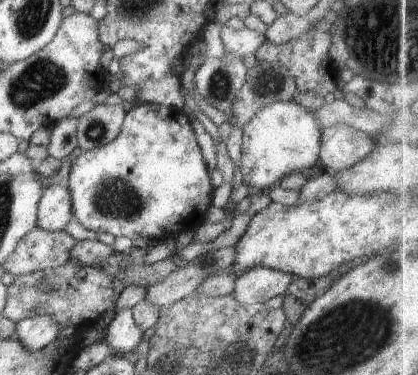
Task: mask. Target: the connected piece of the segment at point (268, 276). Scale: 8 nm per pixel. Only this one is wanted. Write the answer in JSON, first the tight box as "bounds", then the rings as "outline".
{"bounds":[231,266,292,305],"outline":[[[258,266],[239,274],[231,294],[241,305],[265,304],[270,299],[285,294],[292,283],[292,277],[291,274]]]}

